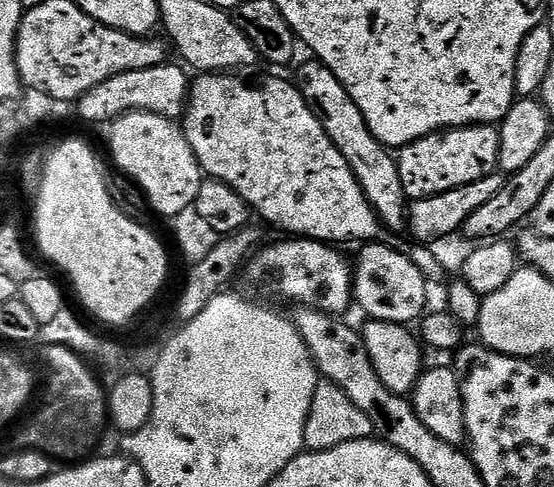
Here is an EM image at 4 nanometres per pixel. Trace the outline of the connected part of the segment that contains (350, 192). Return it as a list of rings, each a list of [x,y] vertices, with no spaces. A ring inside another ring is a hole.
[[[203,73],[198,76],[199,80],[192,82],[189,87],[187,97],[187,109],[181,120],[183,132],[187,135],[189,145],[193,149],[193,153],[197,157],[199,166],[203,168],[204,176],[219,179],[225,185],[233,188],[244,201],[251,206],[252,212],[256,216],[259,215],[271,227],[280,227],[281,230],[287,231],[288,236],[302,237],[304,239],[317,239],[320,243],[328,245],[340,245],[346,239],[363,239],[359,241],[375,241],[380,238],[381,224],[375,211],[369,205],[369,201],[365,197],[365,193],[361,189],[361,185],[357,181],[357,177],[353,173],[353,169],[349,169],[349,165],[345,161],[345,157],[341,157],[341,153],[337,149],[337,145],[333,145],[333,141],[329,141],[329,133],[325,133],[325,129],[321,129],[321,125],[315,116],[315,110],[305,101],[305,97],[301,97],[298,87],[294,82],[283,79],[271,79],[268,83],[263,83],[260,87],[250,87],[247,83],[235,79],[231,73]]]

